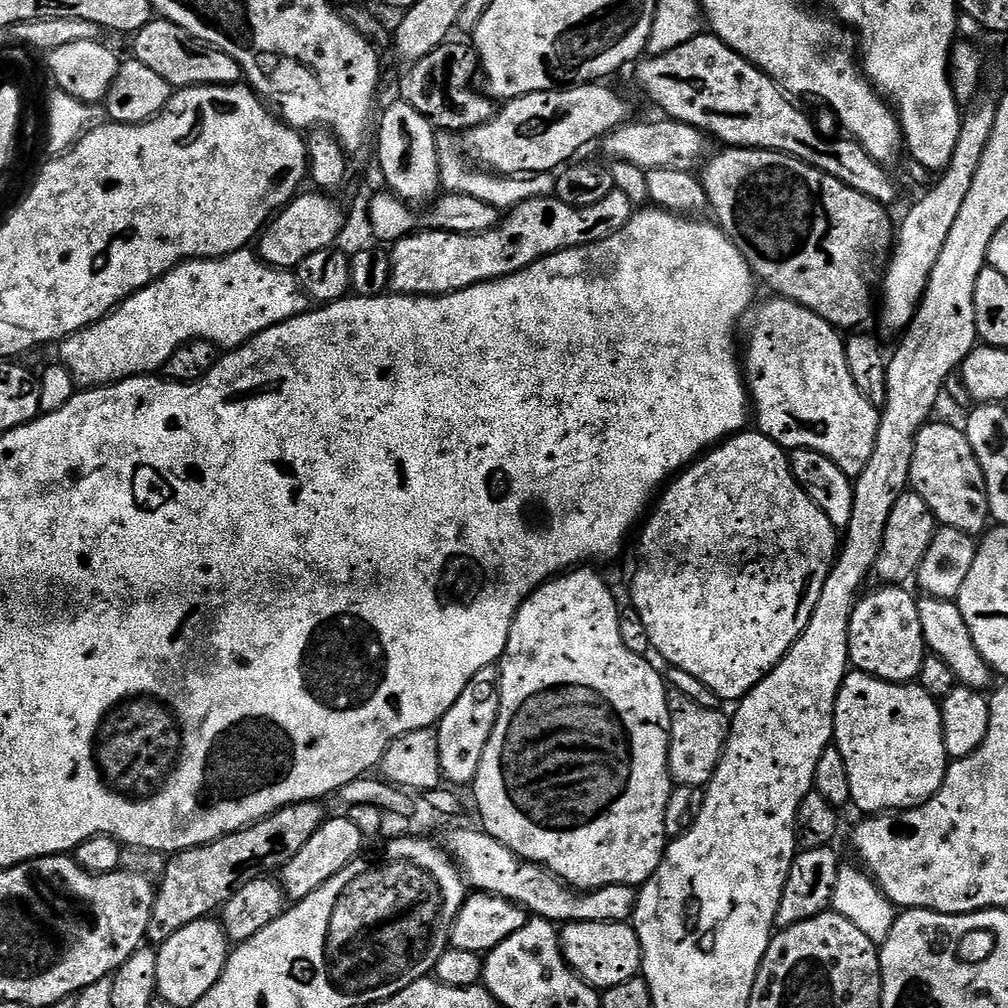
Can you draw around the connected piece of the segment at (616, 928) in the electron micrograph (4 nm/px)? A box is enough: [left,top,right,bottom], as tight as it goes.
[560,922,644,990]

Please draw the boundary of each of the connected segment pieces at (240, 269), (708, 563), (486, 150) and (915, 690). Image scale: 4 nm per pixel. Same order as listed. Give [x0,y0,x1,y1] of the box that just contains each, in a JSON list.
[[58,250,309,389],[630,430,838,702],[463,82,629,178],[834,670,950,814]]

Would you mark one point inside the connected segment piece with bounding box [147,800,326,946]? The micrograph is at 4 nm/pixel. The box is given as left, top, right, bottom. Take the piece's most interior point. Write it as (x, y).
(195, 884)

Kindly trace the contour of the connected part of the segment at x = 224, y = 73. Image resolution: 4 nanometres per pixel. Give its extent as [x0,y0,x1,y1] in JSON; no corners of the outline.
[135,18,244,89]

